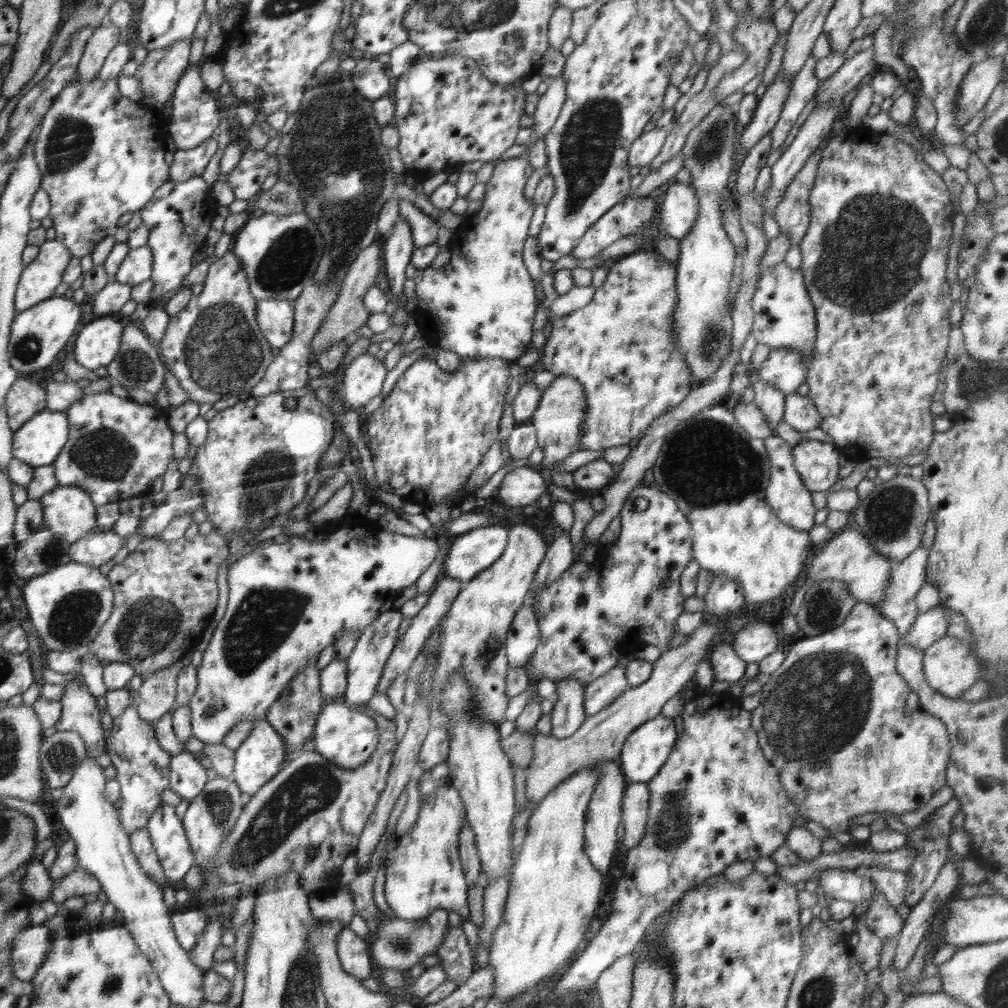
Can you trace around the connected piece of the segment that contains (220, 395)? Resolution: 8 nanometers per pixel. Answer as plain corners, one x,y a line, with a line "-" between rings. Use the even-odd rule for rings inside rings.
232,252
224,254
209,266
209,271
194,297
176,314
169,316
164,334
157,345
162,361
179,380
189,400
201,404
214,404
252,388
264,376
273,361
271,344
264,338
256,320
257,298
249,291
249,282
238,257

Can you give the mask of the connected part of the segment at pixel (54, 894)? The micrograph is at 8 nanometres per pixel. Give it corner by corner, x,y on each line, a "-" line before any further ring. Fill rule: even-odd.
76,868
53,884
49,899
60,906
67,898
96,893
101,890
100,881
89,872

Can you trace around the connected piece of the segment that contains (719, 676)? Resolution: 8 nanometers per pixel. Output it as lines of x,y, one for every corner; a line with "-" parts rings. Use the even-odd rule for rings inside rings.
719,639
711,646
708,660
713,666
715,680
727,680
733,684
745,674
746,661
734,652
732,645

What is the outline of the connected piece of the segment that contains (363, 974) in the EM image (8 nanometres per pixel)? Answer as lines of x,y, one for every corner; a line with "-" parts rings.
349,926
338,934
338,959
342,969
360,982
372,973
373,958
363,938
356,935

